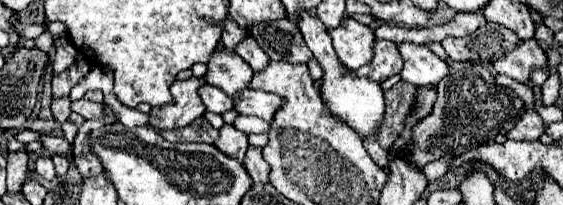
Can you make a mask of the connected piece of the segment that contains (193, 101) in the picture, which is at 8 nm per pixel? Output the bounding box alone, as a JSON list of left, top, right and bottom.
[148,78,206,130]

